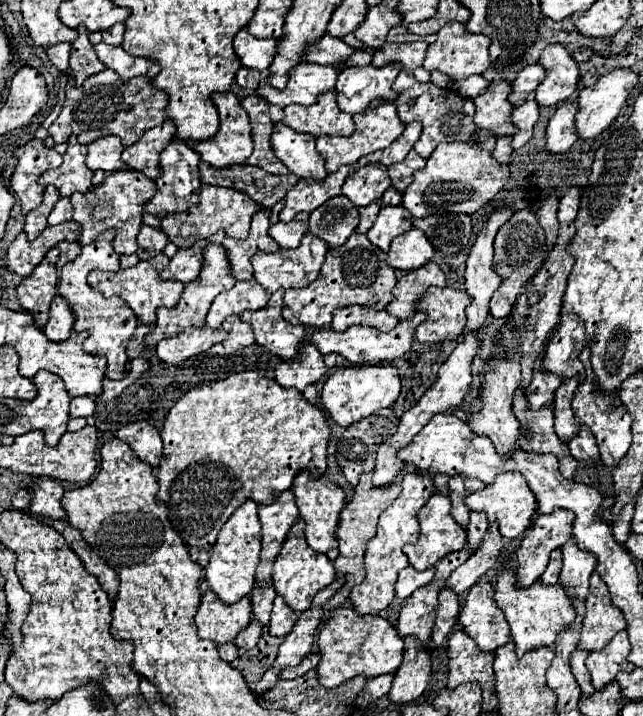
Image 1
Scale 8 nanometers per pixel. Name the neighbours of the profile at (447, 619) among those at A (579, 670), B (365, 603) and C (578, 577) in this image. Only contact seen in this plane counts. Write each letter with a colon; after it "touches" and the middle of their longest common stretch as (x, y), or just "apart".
A: apart
B: apart
C: apart

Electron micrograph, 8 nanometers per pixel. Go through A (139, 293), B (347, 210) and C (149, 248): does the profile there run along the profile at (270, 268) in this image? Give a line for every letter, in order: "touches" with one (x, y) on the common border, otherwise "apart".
A: apart
B: touches (320, 239)
C: apart

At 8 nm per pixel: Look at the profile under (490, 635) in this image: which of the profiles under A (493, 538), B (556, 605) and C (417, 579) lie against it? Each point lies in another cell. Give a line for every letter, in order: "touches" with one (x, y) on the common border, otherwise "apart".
A: touches (471, 587)
B: touches (501, 611)
C: apart

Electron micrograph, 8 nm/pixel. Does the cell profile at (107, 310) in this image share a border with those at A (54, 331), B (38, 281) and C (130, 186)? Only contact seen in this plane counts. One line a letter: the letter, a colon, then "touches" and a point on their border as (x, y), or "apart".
A: touches (69, 308)
B: touches (57, 283)
C: touches (111, 241)

